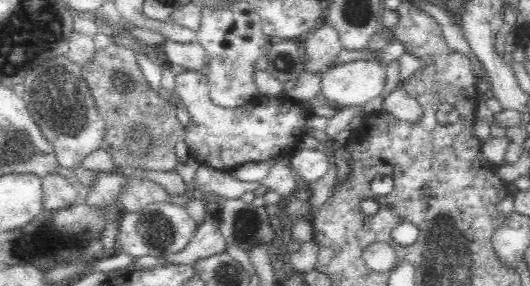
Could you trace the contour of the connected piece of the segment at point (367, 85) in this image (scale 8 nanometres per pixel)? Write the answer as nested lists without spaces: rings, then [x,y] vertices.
[[[354,60],[327,69],[320,82],[320,91],[329,104],[338,107],[361,108],[366,102],[379,98],[385,84],[385,69],[378,61]]]

